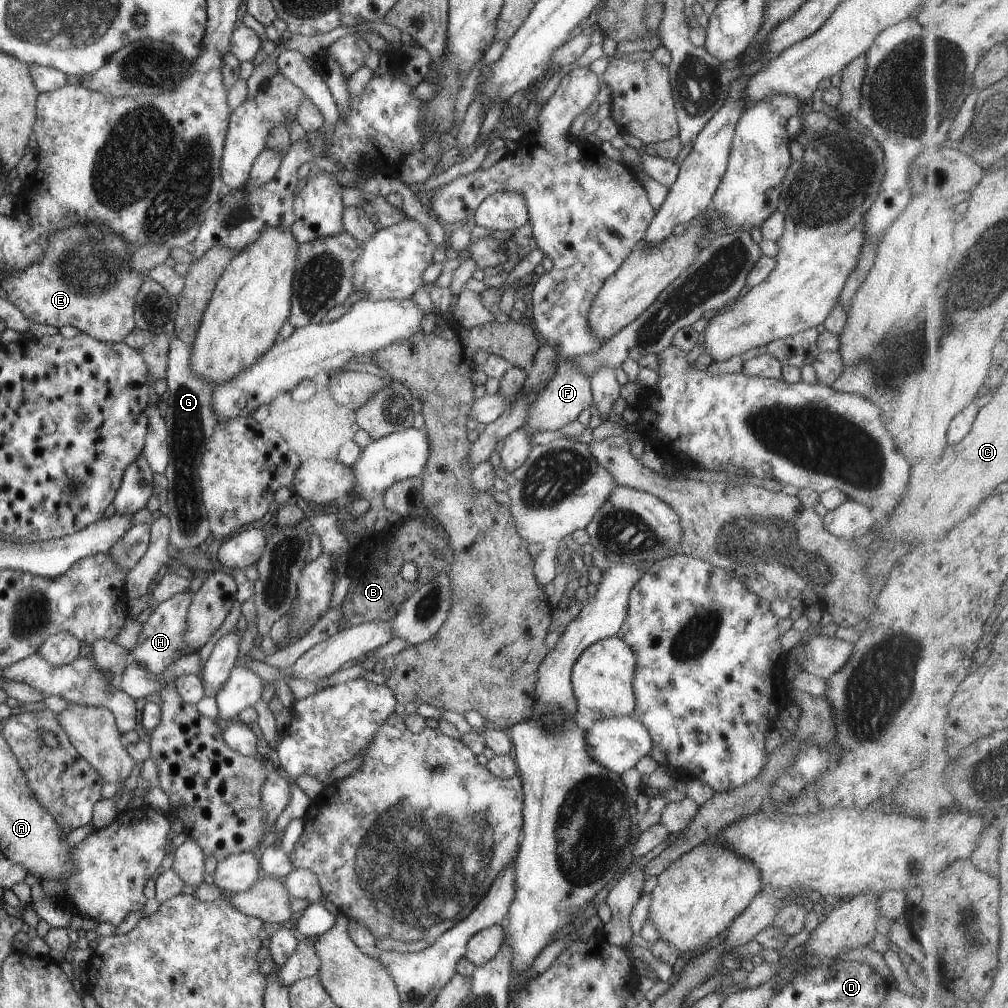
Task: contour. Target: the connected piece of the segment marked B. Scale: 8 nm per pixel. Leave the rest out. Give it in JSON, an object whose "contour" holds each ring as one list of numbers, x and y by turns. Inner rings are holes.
{"contour":[[423,511,423,518,413,513,411,519,403,518,401,524,391,529,373,530,370,534,359,539,356,546,349,548,346,555,347,577,351,577,346,595,339,607,341,610,341,622,337,630,349,628,364,622,391,621,398,611,399,605,415,592,417,586,429,582,438,581,438,572,446,571,444,559,445,546,449,541,437,520],[424,514,426,521,434,524,432,528,423,524],[404,562,413,562,418,570,418,576,414,582,403,580,399,575,399,568]]}

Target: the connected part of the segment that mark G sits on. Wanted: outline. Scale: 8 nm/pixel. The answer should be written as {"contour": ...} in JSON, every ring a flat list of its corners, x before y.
{"contour":[[168,335,169,352,166,366,167,404,163,416,167,430,168,463,164,470,168,482,166,502,169,512,169,549,174,552,189,552,201,549,212,538,210,535,207,510,201,498,198,483,198,467,201,455,205,452,207,441,213,434,213,427,219,416,211,410,212,386,203,377,191,372,189,368,190,347,187,347,175,335]]}

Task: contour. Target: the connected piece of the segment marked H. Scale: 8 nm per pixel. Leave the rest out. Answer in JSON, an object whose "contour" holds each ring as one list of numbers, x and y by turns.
{"contour":[[194,588,173,594,167,600,153,605,147,620,142,623,141,630,137,634,137,642,130,650,128,662,134,661,149,674,157,676,161,670,165,670,171,662,181,655,189,654,181,650,181,636,185,630,185,616,191,604]]}

